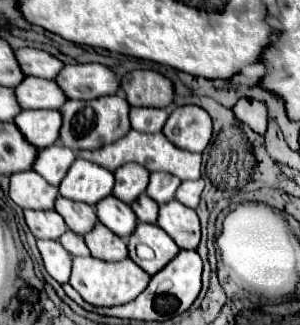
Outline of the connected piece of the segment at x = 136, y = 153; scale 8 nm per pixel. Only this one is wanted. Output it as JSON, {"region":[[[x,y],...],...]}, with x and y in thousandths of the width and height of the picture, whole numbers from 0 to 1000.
{"region":[[[437,397],[397,434],[383,434],[370,446],[350,446],[350,452],[337,452],[323,465],[270,465],[263,483],[290,489],[290,495],[310,495],[310,502],[323,502],[323,508],[337,508],[337,514],[350,514],[363,526],[383,526],[383,520],[397,520],[417,502],[463,502],[497,532],[550,526],[550,532],[570,532],[570,538],[597,545],[603,557],[663,551],[670,545],[670,477],[590,458],[577,440],[557,434],[557,422],[543,409],[463,409],[463,403]]]}

